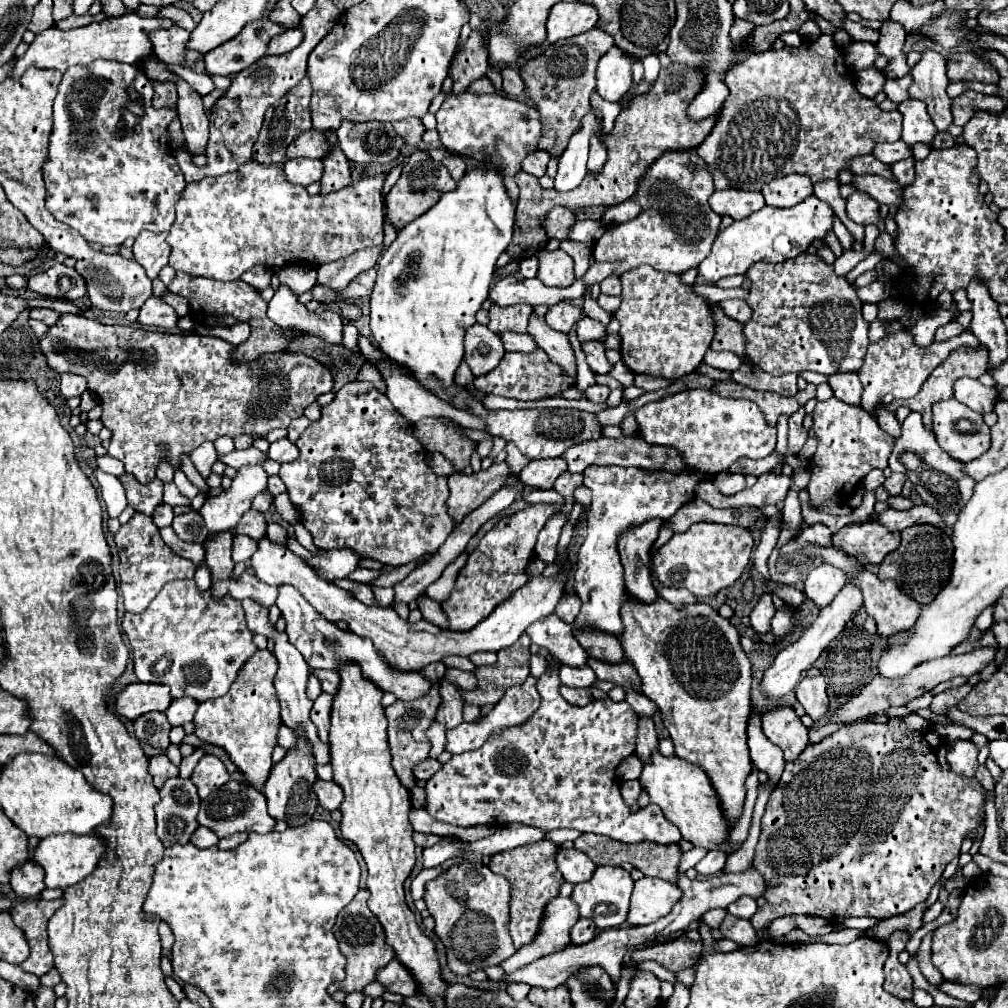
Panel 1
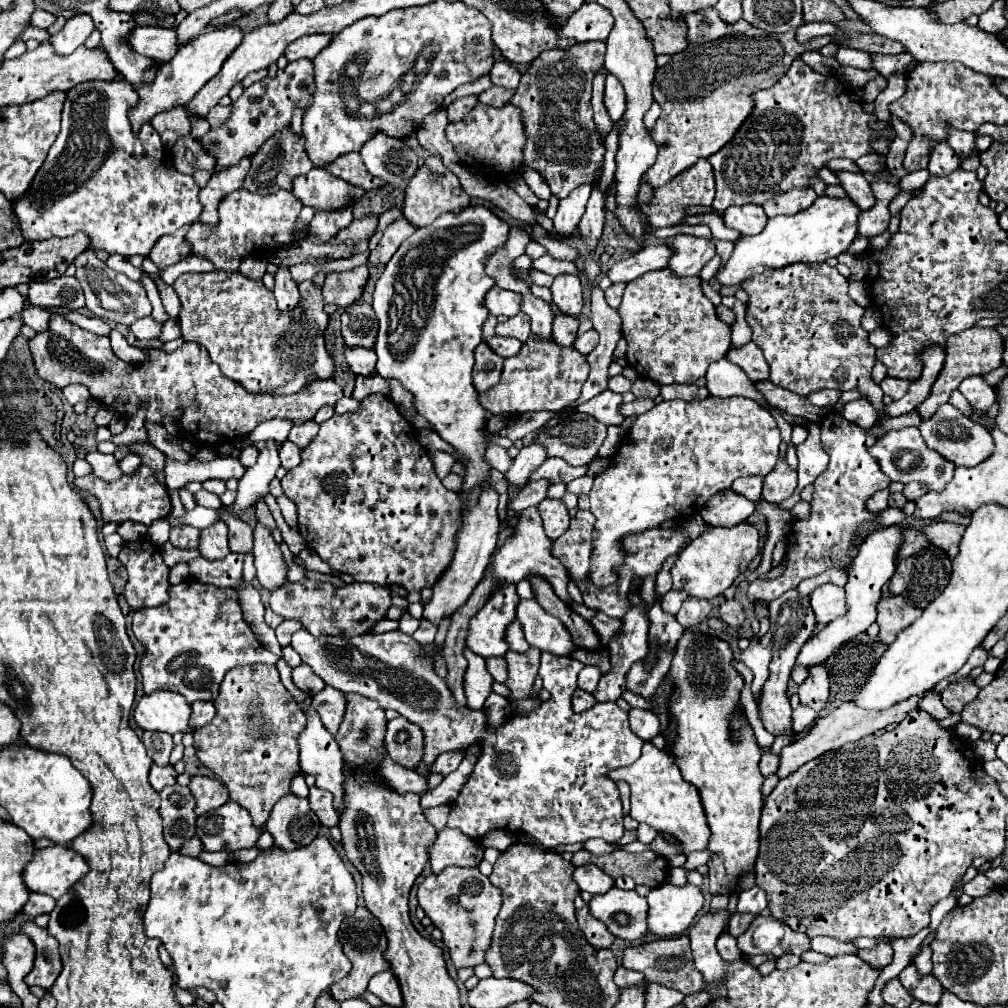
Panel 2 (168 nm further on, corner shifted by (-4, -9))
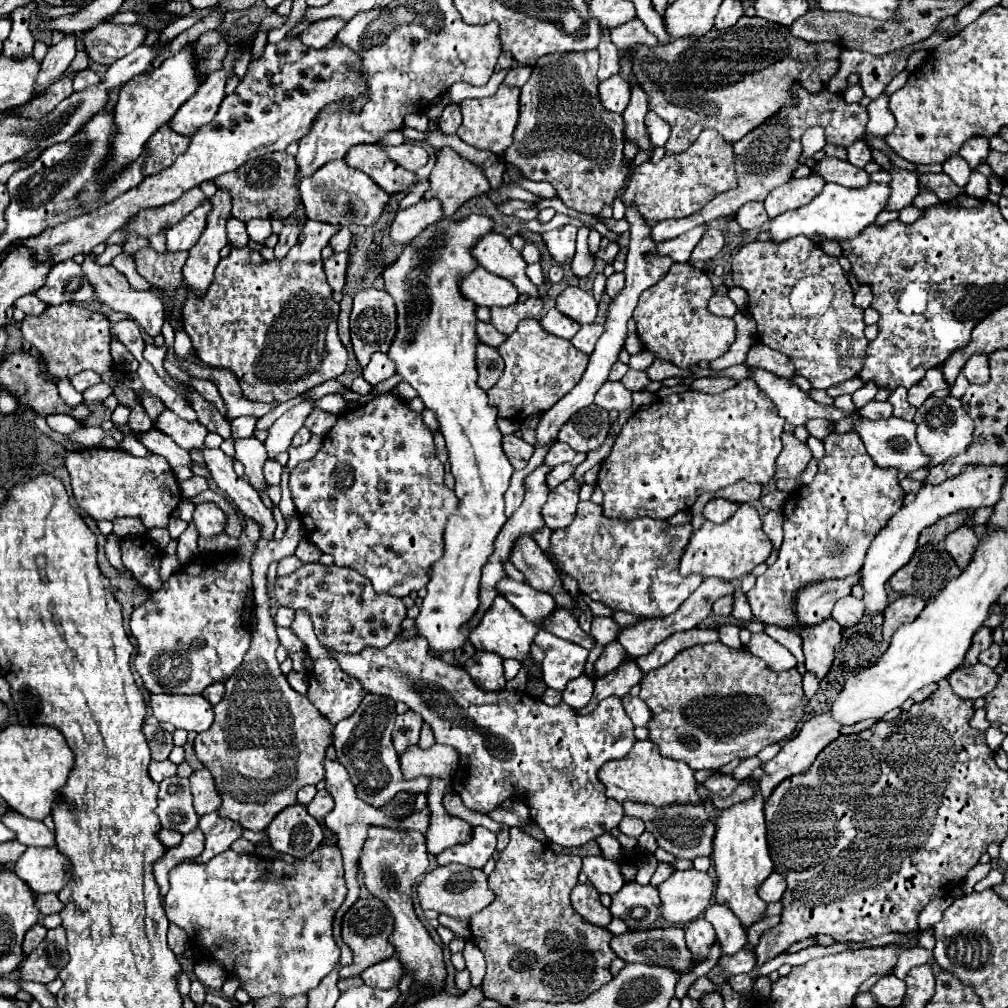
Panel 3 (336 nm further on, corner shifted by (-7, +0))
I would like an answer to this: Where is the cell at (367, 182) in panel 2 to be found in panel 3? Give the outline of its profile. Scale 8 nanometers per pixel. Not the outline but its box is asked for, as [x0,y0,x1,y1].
[346,145,416,193]

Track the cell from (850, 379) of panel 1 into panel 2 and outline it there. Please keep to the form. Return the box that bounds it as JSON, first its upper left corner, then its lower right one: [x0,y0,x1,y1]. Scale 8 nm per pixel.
[843,398,879,430]

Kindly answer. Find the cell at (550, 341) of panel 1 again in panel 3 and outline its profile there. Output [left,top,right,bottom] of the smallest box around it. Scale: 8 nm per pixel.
[472,233,540,299]

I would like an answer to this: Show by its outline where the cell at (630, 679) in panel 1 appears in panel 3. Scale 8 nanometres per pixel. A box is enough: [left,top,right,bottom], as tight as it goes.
[542,607,596,651]

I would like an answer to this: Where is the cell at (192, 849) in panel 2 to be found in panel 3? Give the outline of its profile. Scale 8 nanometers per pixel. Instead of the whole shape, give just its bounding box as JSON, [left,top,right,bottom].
[158,829,182,847]

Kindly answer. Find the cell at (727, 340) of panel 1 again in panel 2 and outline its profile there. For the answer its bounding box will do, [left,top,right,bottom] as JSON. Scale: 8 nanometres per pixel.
[727,342,769,380]

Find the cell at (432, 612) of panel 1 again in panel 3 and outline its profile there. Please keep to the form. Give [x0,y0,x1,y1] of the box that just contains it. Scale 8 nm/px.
[464,651,504,691]

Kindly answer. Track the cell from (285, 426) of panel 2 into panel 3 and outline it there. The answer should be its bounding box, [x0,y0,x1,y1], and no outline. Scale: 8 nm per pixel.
[314,393,346,415]

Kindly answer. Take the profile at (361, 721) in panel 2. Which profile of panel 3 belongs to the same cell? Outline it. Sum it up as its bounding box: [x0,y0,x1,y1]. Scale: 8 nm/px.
[334,695,430,807]

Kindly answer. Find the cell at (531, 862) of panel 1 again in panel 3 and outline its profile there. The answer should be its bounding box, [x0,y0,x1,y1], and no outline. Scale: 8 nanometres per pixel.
[472,827,616,1007]

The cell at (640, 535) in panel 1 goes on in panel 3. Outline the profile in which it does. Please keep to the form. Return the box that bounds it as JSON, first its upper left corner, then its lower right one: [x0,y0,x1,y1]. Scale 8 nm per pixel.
[584,657,644,713]

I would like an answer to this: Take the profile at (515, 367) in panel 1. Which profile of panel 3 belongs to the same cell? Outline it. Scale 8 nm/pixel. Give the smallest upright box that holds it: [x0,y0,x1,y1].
[488,319,590,421]

